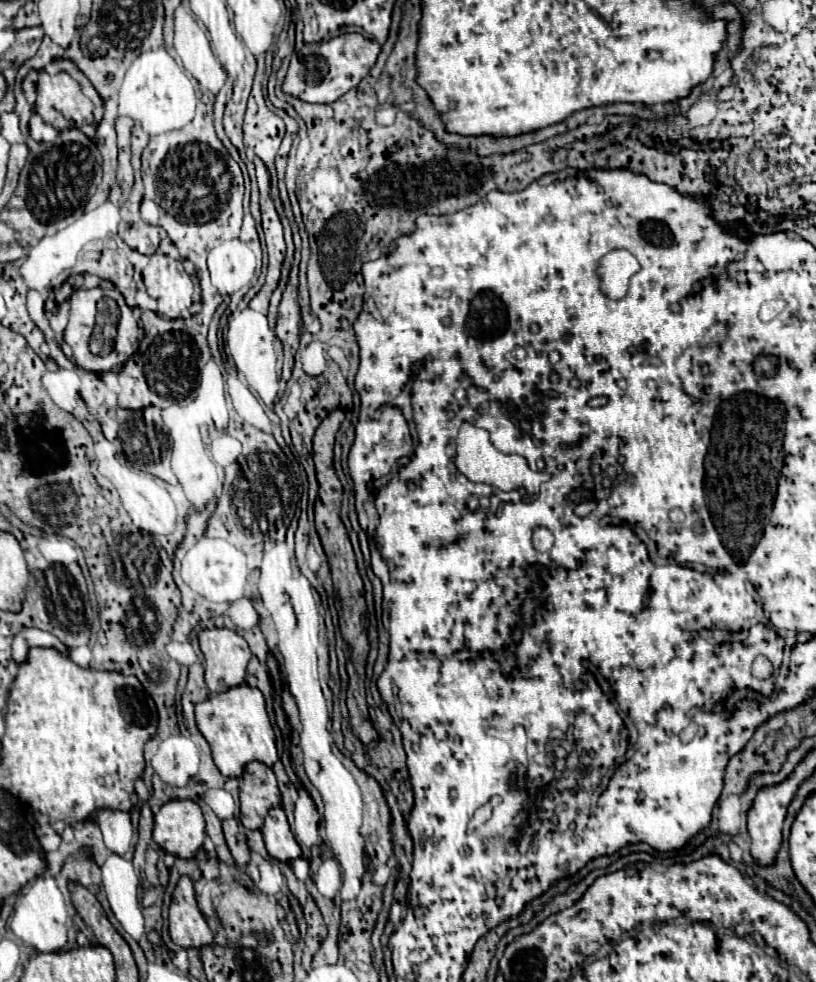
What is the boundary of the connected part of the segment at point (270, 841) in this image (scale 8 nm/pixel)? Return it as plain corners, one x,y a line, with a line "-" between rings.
271,808
261,828
261,834
265,838
265,846
271,858
277,858
279,862
291,862
301,856
301,848
293,832
289,830
283,808

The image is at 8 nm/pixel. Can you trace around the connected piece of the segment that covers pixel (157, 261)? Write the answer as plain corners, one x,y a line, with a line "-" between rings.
165,254
149,256
149,264
143,268
143,282
147,294
159,304
159,316
177,318
181,310
191,306
193,282
177,260

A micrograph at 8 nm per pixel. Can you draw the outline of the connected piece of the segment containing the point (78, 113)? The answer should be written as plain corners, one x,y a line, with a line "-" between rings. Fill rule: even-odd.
39,72
35,112
55,130
81,128
83,124
93,124
93,102
83,94
81,86
67,72
59,72
55,76
49,76
47,72

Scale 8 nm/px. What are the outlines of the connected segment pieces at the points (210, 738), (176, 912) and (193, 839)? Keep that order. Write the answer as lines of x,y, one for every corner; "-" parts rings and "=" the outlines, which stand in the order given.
247,684
235,686
223,694
209,694
203,704
195,706
195,718
199,732
211,746
213,760
223,776
239,778
247,762
257,760
265,766
273,766
279,756
275,748
275,732
265,710
265,700
259,688
=
183,876
173,892
169,906
169,934
177,946
201,948
213,942
213,932
197,908
195,890
187,876
=
191,800
165,804
155,814
153,840
177,858
195,858
205,840
205,820
201,808

